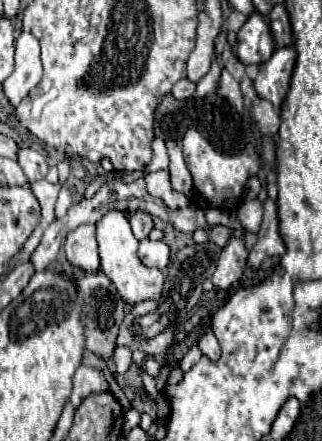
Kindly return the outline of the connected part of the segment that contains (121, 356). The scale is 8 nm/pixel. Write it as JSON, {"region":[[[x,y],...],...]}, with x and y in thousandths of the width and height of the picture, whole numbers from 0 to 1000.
{"region":[[[360,787],[345,812],[329,816],[332,832],[354,848],[382,848],[401,839],[410,823],[410,803],[398,789]]]}

